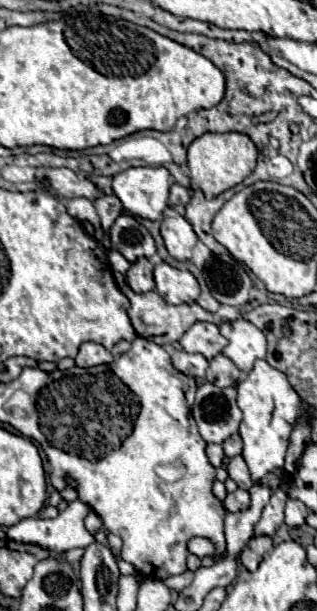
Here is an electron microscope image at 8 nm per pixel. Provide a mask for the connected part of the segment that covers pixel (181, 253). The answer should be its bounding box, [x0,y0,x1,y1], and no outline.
[161,207,197,261]

